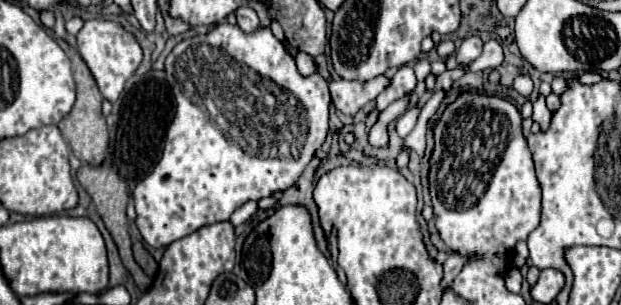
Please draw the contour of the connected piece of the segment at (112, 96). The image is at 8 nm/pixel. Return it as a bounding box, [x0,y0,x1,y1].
[77,19,143,103]

